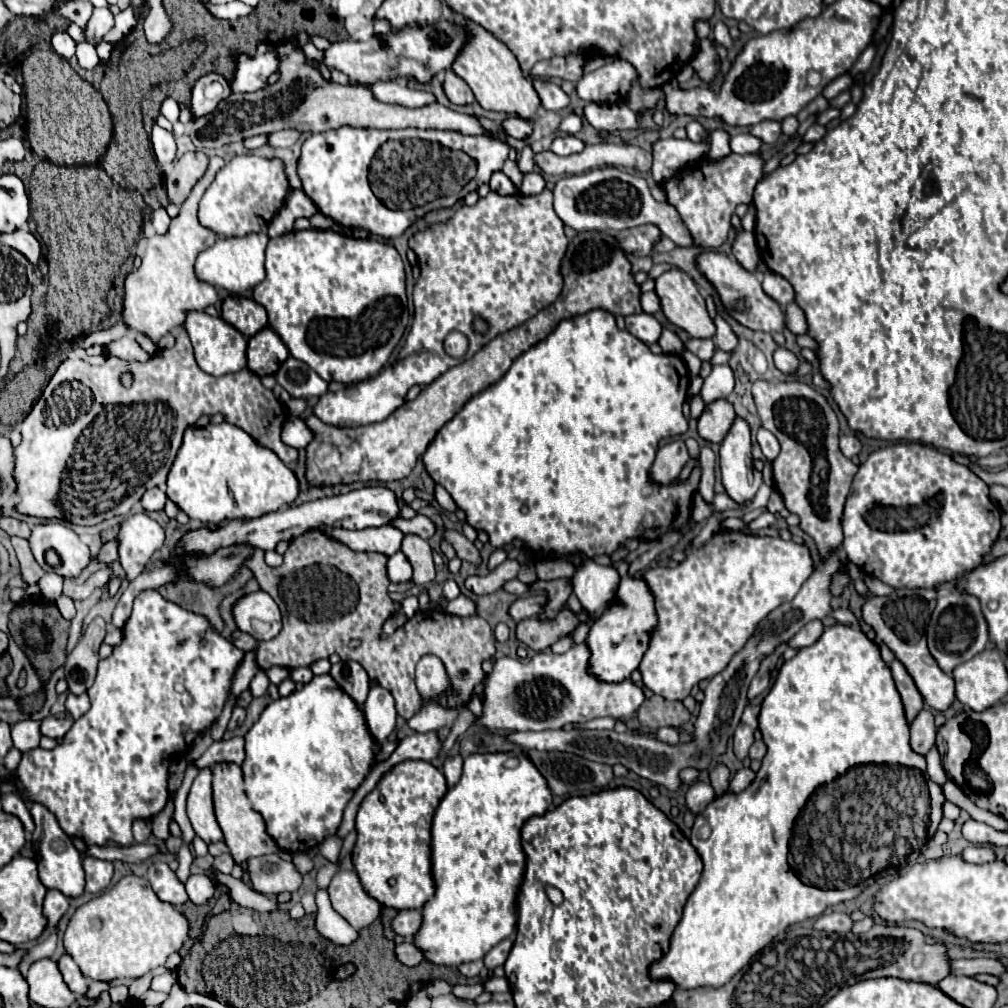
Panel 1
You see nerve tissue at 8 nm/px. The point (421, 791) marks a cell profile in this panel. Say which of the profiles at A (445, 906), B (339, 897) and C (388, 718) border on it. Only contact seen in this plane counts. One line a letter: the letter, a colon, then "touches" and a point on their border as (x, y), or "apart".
A: touches (430, 851)
B: touches (363, 887)
C: apart

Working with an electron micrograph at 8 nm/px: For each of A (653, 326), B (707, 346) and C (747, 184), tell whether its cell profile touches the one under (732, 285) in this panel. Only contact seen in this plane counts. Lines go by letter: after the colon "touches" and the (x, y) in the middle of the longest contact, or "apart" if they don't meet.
A: apart
B: apart
C: touches (711, 249)

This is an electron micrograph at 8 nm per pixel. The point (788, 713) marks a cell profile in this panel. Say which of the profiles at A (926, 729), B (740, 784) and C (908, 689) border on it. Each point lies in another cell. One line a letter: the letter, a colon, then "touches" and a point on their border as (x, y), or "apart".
A: touches (911, 745)
B: touches (746, 788)
C: touches (898, 694)

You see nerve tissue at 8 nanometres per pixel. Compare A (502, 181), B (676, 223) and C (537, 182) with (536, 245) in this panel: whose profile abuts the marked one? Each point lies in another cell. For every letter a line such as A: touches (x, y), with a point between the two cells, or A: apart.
A: touches (504, 195)
B: touches (554, 208)
C: touches (532, 195)

